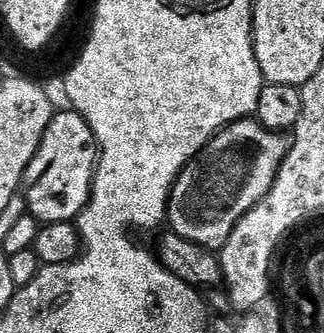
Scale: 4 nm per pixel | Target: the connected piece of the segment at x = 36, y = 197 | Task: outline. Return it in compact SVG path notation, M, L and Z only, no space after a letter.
M75 111L53 112L52 121L42 135L42 143L28 164L23 184L28 185L28 212L37 222L53 225L59 221L75 222L92 197L92 181L96 178L98 146L94 131Z

